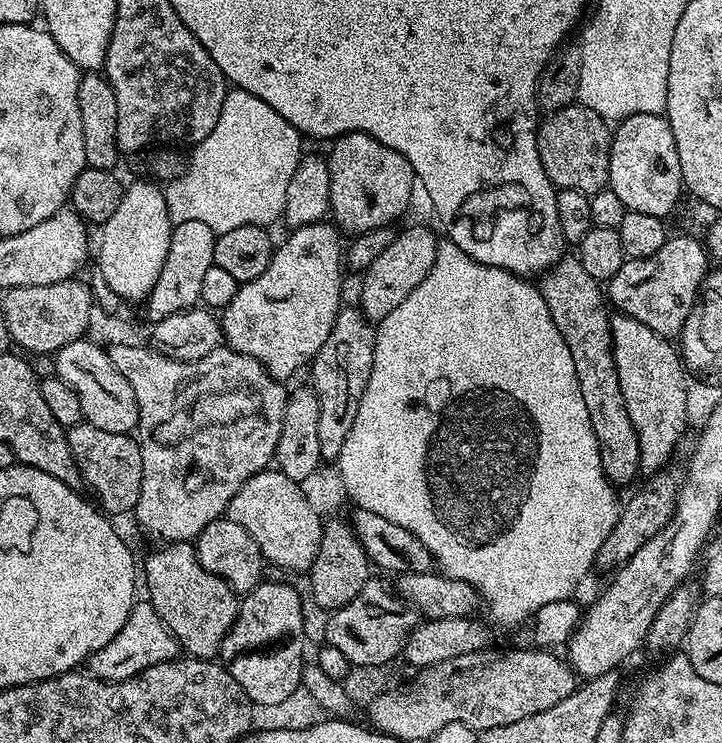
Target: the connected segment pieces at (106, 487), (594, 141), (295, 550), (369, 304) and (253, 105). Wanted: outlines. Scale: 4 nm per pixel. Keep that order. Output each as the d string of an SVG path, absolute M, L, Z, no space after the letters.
M87 422L67 429L66 435L70 450L76 459L76 465L80 467L83 483L89 484L96 491L95 499L99 507L108 514L131 513L140 497L139 443L127 432L98 430Z
M580 103L566 106L562 110L543 117L536 132L536 149L542 162L542 170L557 188L569 188L585 194L600 192L608 187L610 174L610 150L613 129L594 110Z
M265 470L254 474L234 494L226 513L227 519L238 522L254 542L269 565L277 564L288 572L307 573L312 567L322 542L325 521L306 500L297 481L286 478L278 470Z
M416 224L405 232L397 231L394 242L390 242L390 246L386 246L386 250L382 250L382 254L378 254L374 262L370 262L370 266L362 273L364 281L360 284L358 301L360 311L369 322L379 322L386 318L386 314L390 314L390 310L395 310L413 292L414 286L418 286L418 282L422 282L422 278L430 274L430 266L434 266L437 243L438 236L430 229Z
M233 87L222 102L222 114L218 114L214 130L210 130L210 134L206 134L206 138L191 149L188 169L176 180L167 181L164 197L170 218L176 224L206 222L206 226L217 234L234 230L237 226L272 226L275 220L283 217L286 189L290 187L290 177L294 175L294 170L298 170L302 155L300 143L300 131L290 126L290 122L286 122L286 118L274 110L274 106L266 106L262 98Z

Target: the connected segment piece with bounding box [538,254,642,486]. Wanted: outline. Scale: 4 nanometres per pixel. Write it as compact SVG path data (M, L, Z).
M572 254L565 255L564 259L543 273L538 287L550 310L550 318L554 318L554 326L558 326L558 334L562 334L566 346L570 346L570 358L574 358L574 374L578 374L578 386L582 386L582 398L586 401L586 412L590 414L590 424L594 426L604 472L613 485L628 484L642 472L640 447L634 422L630 422L630 410L626 410L626 398L622 398L622 386L618 386L618 366L614 362L612 322L610 308L606 303L605 289L601 281L590 278L586 266L582 266L580 259Z

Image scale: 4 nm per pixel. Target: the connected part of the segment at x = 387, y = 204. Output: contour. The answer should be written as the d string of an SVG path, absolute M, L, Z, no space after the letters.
M348 132L344 136L337 136L331 141L332 149L326 152L328 169L330 170L330 216L337 228L344 234L355 234L358 232L366 232L368 230L378 230L379 228L387 228L395 225L396 219L403 214L408 208L408 203L412 200L412 184L414 188L414 173L410 162L402 154L398 154L398 150L390 150L390 146L382 146L382 142L378 142L378 138L374 138L370 134L362 134L361 132Z

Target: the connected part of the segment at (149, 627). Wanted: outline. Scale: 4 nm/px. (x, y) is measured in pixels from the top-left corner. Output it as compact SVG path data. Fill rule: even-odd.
M137 602L130 610L130 618L102 650L98 650L86 661L87 675L99 680L129 680L150 666L158 666L167 660L175 660L178 656L178 645L172 631L158 618L158 610L154 610L151 602Z

